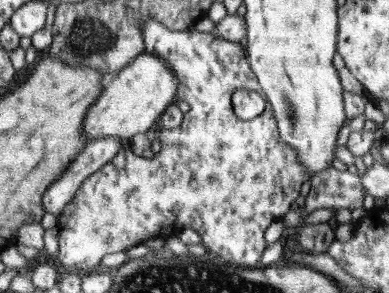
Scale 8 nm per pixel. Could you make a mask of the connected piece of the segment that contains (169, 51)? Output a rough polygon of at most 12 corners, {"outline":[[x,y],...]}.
{"outline":[[150,20],[190,106],[152,160],[127,145],[80,184],[58,262],[194,228],[254,268],[312,175],[243,43]]}

